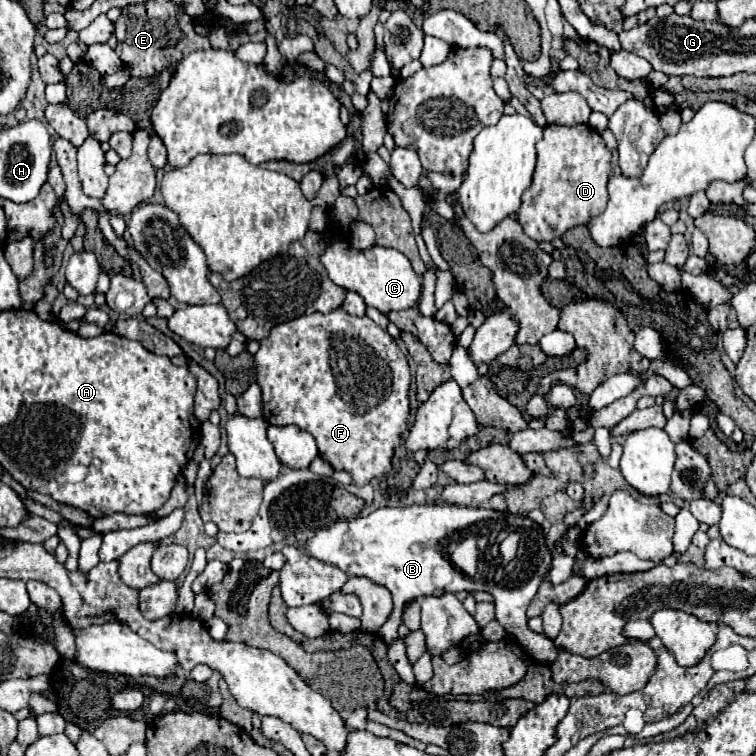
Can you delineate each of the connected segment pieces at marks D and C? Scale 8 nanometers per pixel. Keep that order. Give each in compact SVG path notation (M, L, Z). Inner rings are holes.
M548 124L536 150L538 164L532 186L522 196L518 222L532 240L552 242L566 230L588 224L592 216L604 212L609 200L607 183L612 170L612 153L606 148L602 136L586 124Z
M334 242L322 254L322 264L334 284L358 292L366 300L366 306L374 306L384 314L392 310L408 310L422 298L422 276L418 276L412 270L410 260L394 248L372 246L368 250L356 250L348 242Z

